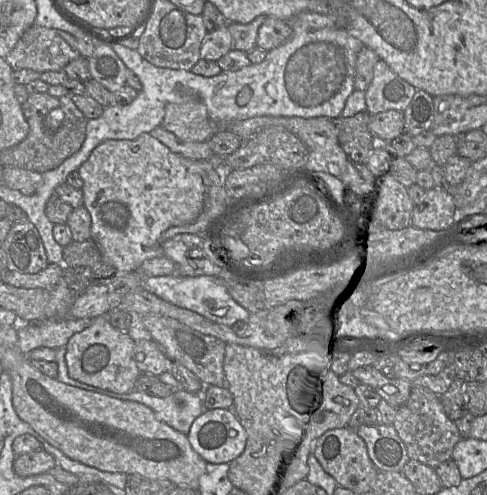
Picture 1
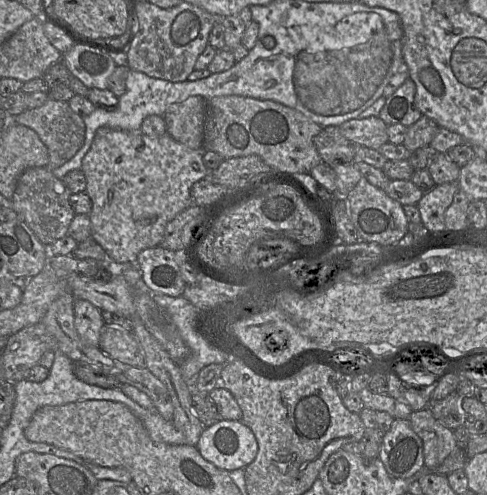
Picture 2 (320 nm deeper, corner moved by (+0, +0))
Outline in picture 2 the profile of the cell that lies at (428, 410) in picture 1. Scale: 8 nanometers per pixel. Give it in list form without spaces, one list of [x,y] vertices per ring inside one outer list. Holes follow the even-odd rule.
[[[427,408],[412,411],[409,421],[423,444],[424,467],[439,466],[456,446],[453,430],[436,420]]]

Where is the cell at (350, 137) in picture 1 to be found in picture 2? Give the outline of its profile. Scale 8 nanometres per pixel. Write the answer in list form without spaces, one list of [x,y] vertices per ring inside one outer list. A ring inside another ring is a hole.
[[[338,126],[323,127],[314,137],[314,144],[322,162],[331,167],[354,163],[360,146],[348,140]]]

